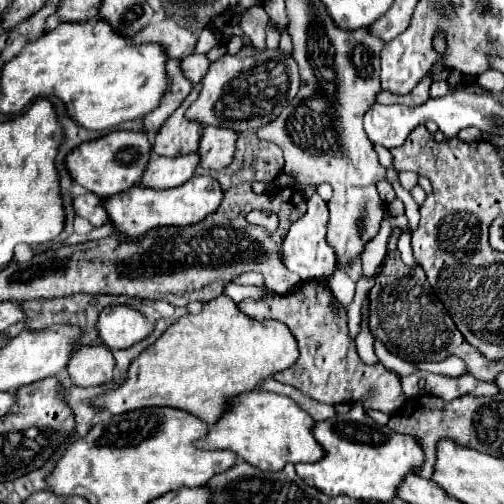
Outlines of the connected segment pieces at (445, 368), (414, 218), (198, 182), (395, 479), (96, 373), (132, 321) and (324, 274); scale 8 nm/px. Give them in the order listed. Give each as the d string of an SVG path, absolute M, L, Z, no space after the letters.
M450 358L446 362L418 362L416 368L420 372L434 372L442 376L462 376L464 374L464 362L460 358Z
M399 179L392 182L392 186L396 193L396 197L401 199L405 206L405 215L408 219L408 223L412 232L414 232L414 230L417 229L420 221L419 205L416 204L416 202L414 201L412 196L408 194L408 192L404 192L404 190L402 190Z
M194 176L186 184L182 184L178 188L168 188L168 190L156 190L156 188L136 184L126 192L106 198L104 208L110 216L110 222L120 232L126 232L132 238L138 238L138 236L142 236L142 232L148 232L158 226L184 226L184 224L200 222L200 220L204 220L204 216L216 212L222 198L224 198L224 190L220 188L220 184L214 178Z
M360 404L350 412L336 414L314 426L314 436L326 450L324 460L314 464L296 464L298 476L328 496L346 494L358 500L392 500L408 474L424 464L426 456L414 436L398 434L390 426L376 424Z
M80 346L68 364L70 380L76 386L100 386L112 382L116 360L106 346Z
M112 306L100 312L96 328L102 342L110 350L122 350L148 338L154 330L154 324L150 324L148 318L138 310L128 306Z
M314 194L308 200L308 212L298 218L296 222L292 222L284 244L282 244L282 260L286 264L288 270L292 270L294 274L298 274L302 280L326 280L332 276L332 272L336 270L336 256L332 252L332 248L328 248L325 235L327 232L327 223L329 219L329 210L326 202Z

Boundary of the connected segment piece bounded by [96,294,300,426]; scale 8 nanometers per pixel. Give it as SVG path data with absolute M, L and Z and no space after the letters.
M226 294L204 304L202 312L186 314L172 324L128 370L128 380L98 398L100 408L122 414L146 406L186 408L208 426L214 426L232 406L232 400L258 388L266 378L288 370L300 358L296 338L278 320L254 320Z

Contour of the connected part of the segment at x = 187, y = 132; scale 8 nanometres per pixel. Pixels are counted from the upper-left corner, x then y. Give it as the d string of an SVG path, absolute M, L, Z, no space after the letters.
M198 82L192 88L190 96L180 104L180 108L158 130L158 134L154 138L154 146L152 146L154 156L178 156L178 154L188 154L198 148L202 126L198 120L188 120L186 110L198 98L198 92L202 88L200 84L202 82Z

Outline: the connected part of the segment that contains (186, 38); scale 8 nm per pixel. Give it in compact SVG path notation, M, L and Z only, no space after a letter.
M156 18L150 24L146 24L138 34L134 34L132 42L134 44L140 44L140 42L164 44L170 58L180 58L182 60L182 58L186 58L188 54L194 52L198 38L192 32L188 32L186 28L176 26L170 20Z

